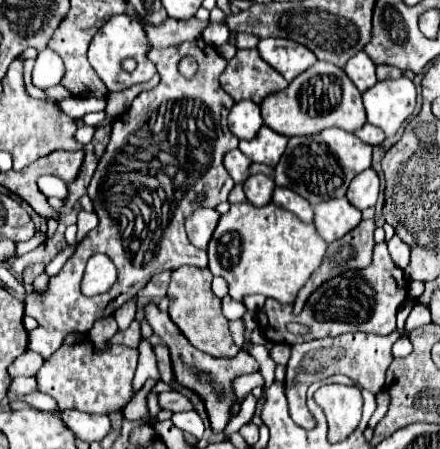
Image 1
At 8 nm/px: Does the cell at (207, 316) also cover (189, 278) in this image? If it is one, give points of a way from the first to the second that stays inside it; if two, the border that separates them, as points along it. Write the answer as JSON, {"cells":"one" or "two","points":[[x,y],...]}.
{"cells":"one","points":[[201,297]]}

